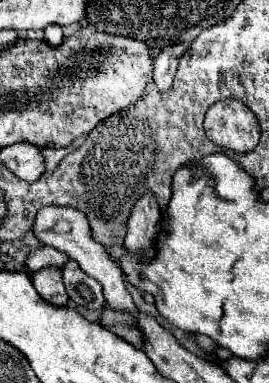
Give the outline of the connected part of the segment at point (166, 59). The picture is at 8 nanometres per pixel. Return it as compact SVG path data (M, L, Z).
M172 45L172 47L160 49L160 53L156 55L156 59L154 59L154 83L158 85L158 91L162 95L170 91L178 59L186 49L188 49L186 45Z

